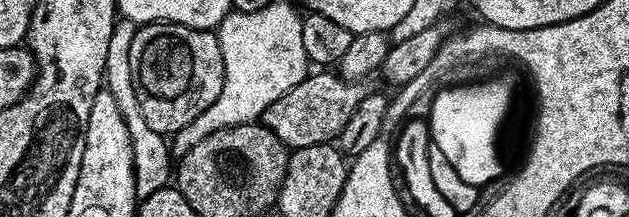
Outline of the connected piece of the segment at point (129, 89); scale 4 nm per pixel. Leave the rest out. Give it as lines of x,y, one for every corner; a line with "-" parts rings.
118,18
114,22
110,44
107,45
104,82
106,90
115,97
115,103
127,121
127,129
131,134
133,168
136,173
136,193
138,198
142,199
170,184
173,175
173,155
166,138
151,129
151,125
144,120
135,95
134,81
131,80
130,51
138,26
130,19

